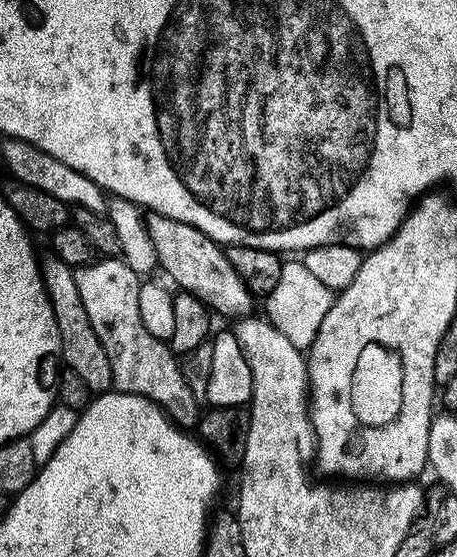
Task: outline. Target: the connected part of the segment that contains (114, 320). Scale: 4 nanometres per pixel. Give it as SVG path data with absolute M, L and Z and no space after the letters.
M99 258L94 264L86 264L75 269L77 290L81 294L81 303L89 314L89 322L93 322L93 330L97 338L101 338L101 346L105 346L105 354L109 357L109 366L113 370L113 388L116 392L128 392L134 396L144 396L159 405L173 423L184 430L196 427L201 415L201 404L193 398L189 386L183 377L183 365L180 357L172 352L168 341L153 338L149 330L145 330L145 322L141 322L141 306L137 303L137 294L141 276L133 271L122 258Z

